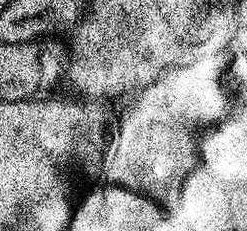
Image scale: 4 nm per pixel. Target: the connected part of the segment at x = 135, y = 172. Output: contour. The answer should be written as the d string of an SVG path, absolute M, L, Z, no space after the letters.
M200 62L199 64L189 64L178 68L168 69L167 72L161 73L159 79L147 84L147 88L138 90L133 102L126 108L121 116L121 123L117 126L117 135L110 137L105 143L105 155L101 161L101 169L99 171L100 177L110 186L122 186L136 194L142 194L145 198L150 198L152 202L157 203L162 208L175 208L179 204L179 192L183 190L183 180L187 178L191 171L198 169L199 166L199 148L195 141L195 134L191 132L193 126L201 126L200 128L209 128L214 124L228 119L231 114L231 98L225 95L222 84L219 82L219 74L212 67L212 63Z

